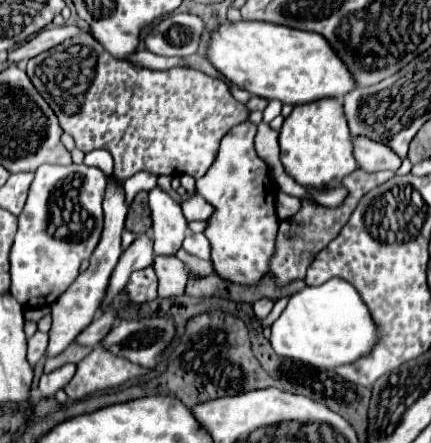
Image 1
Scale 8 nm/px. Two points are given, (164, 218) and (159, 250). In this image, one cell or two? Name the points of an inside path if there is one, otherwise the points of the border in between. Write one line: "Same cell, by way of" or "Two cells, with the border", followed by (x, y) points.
Same cell, by way of (166, 234)

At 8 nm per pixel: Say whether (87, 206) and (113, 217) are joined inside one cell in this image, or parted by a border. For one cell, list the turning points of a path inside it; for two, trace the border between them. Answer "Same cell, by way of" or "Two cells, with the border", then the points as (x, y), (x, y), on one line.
Two cells, with the border (89, 259), (101, 238), (101, 229), (103, 229), (102, 205), (107, 188), (107, 178)

